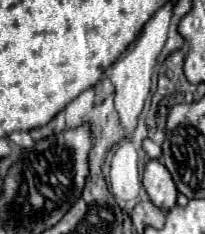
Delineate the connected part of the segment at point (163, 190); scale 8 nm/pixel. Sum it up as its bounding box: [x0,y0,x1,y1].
[142,160,176,212]

